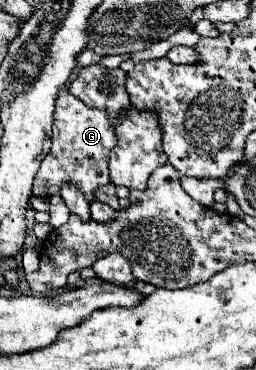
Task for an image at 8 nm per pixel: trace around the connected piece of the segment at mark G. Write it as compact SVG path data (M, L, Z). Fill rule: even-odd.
M61 91L57 97L55 115L53 115L53 147L49 155L41 161L41 167L35 175L33 195L53 197L61 191L61 185L69 181L77 185L77 189L85 195L87 201L95 201L93 191L109 183L107 159L115 143L117 139L115 139L115 131L113 131L113 123L109 115L105 115L99 109L85 107L85 103L81 103L67 91Z

